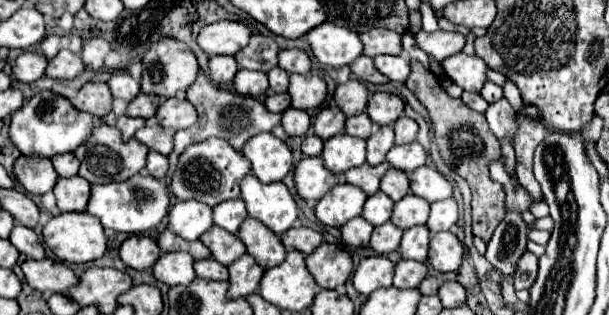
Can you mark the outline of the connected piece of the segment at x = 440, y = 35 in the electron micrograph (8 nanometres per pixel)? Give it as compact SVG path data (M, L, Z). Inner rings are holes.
M419 30L415 34L415 40L417 40L417 46L437 62L461 52L461 48L465 46L465 38L461 34L445 32L445 30L437 30L431 34L427 34L425 30Z

